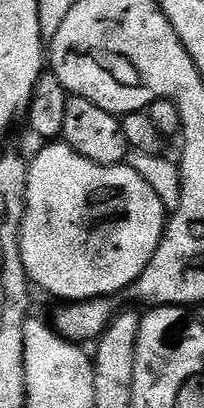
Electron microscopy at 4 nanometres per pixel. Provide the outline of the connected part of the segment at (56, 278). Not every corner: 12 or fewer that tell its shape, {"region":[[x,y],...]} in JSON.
{"region":[[49,142],[29,166],[30,281],[132,289],[165,239],[124,163]]}

